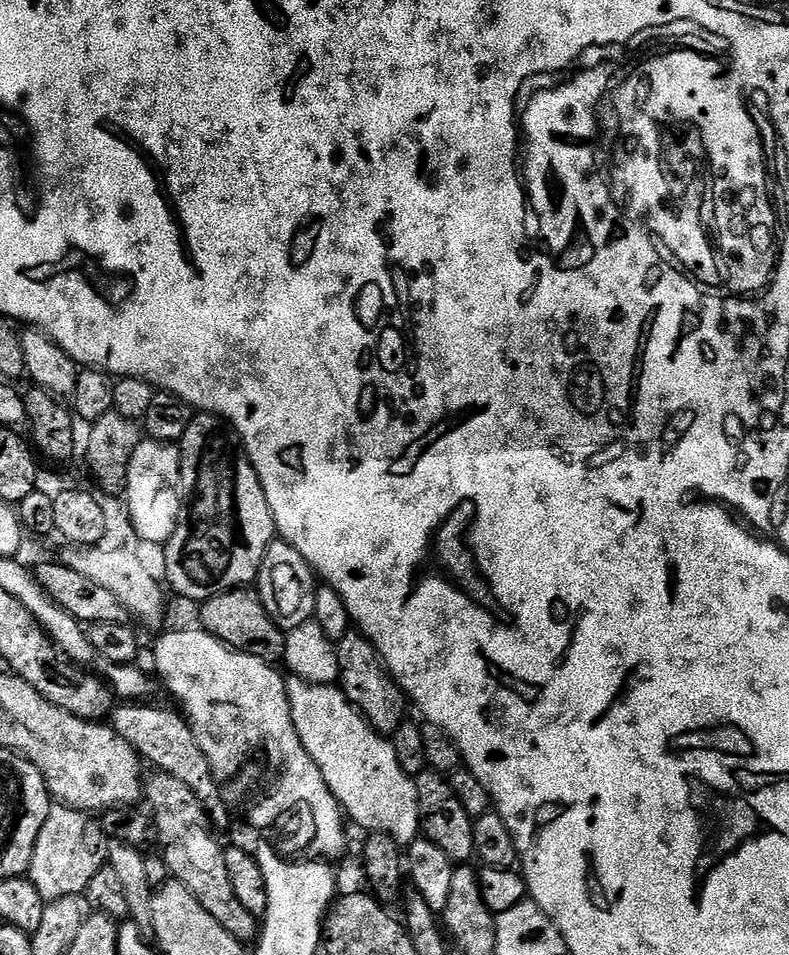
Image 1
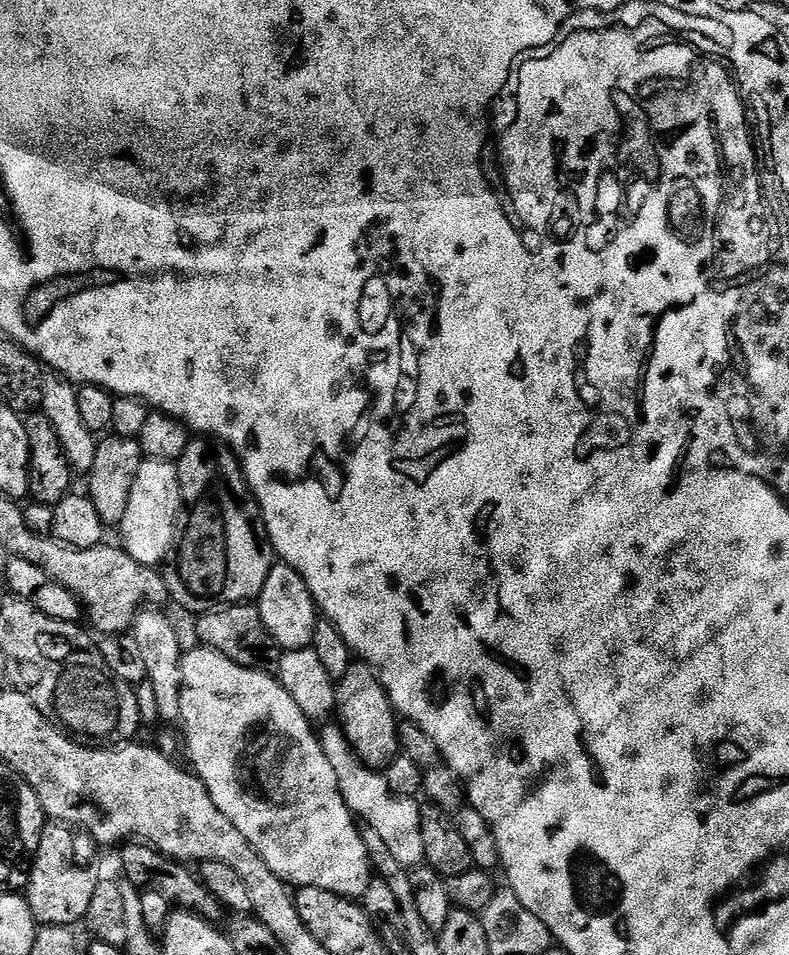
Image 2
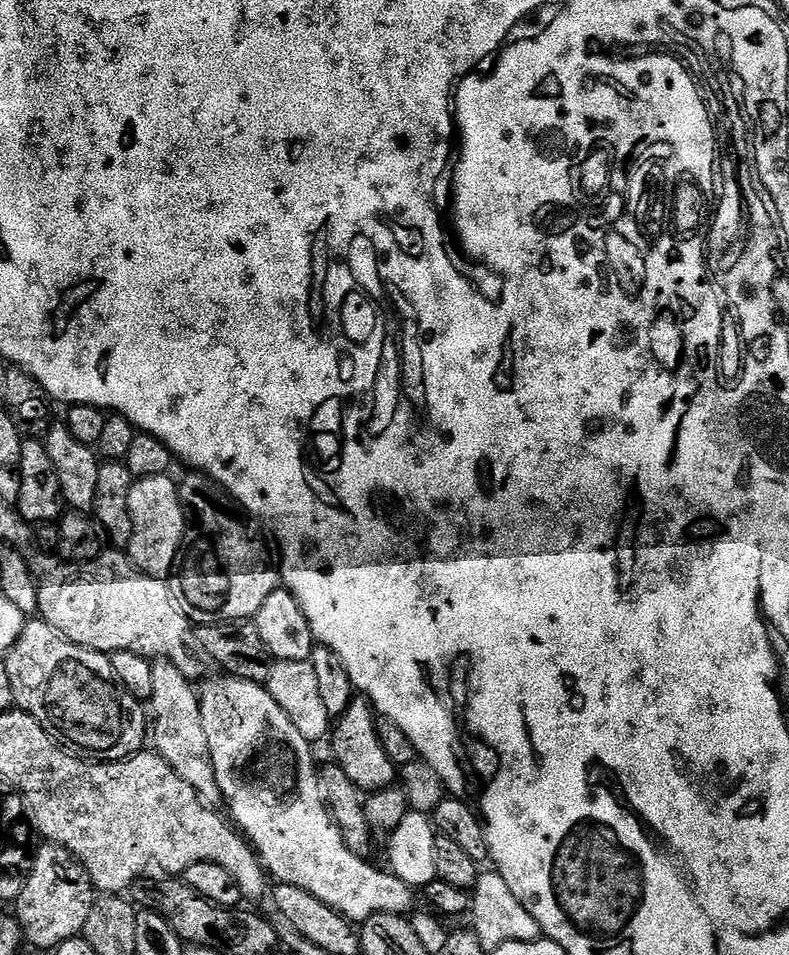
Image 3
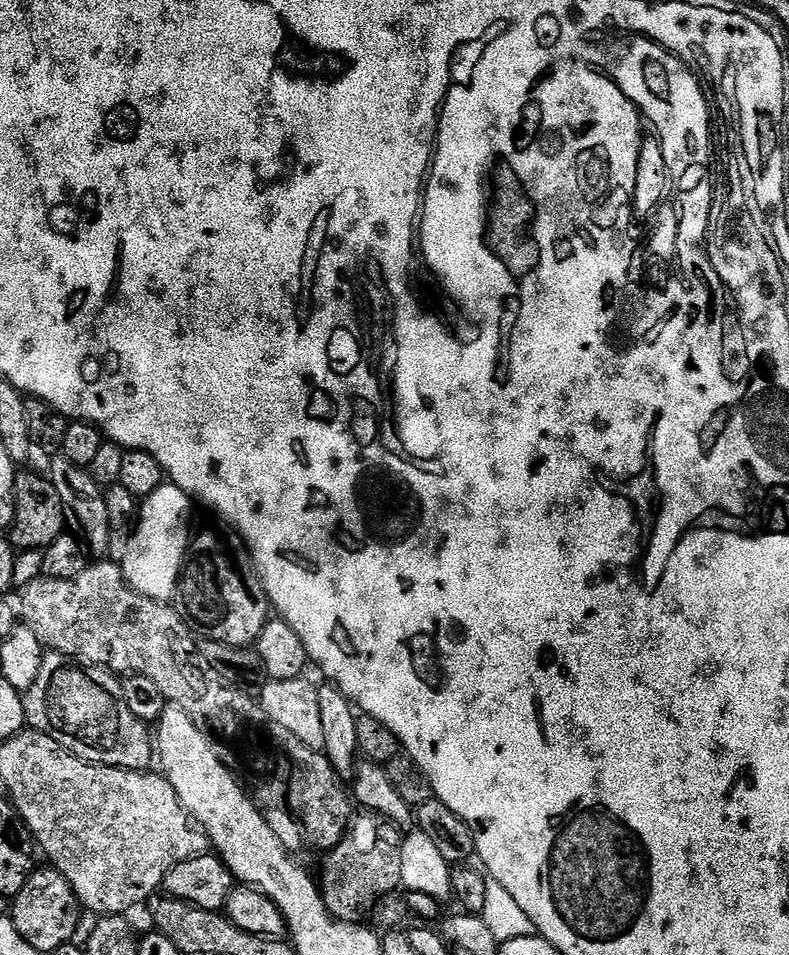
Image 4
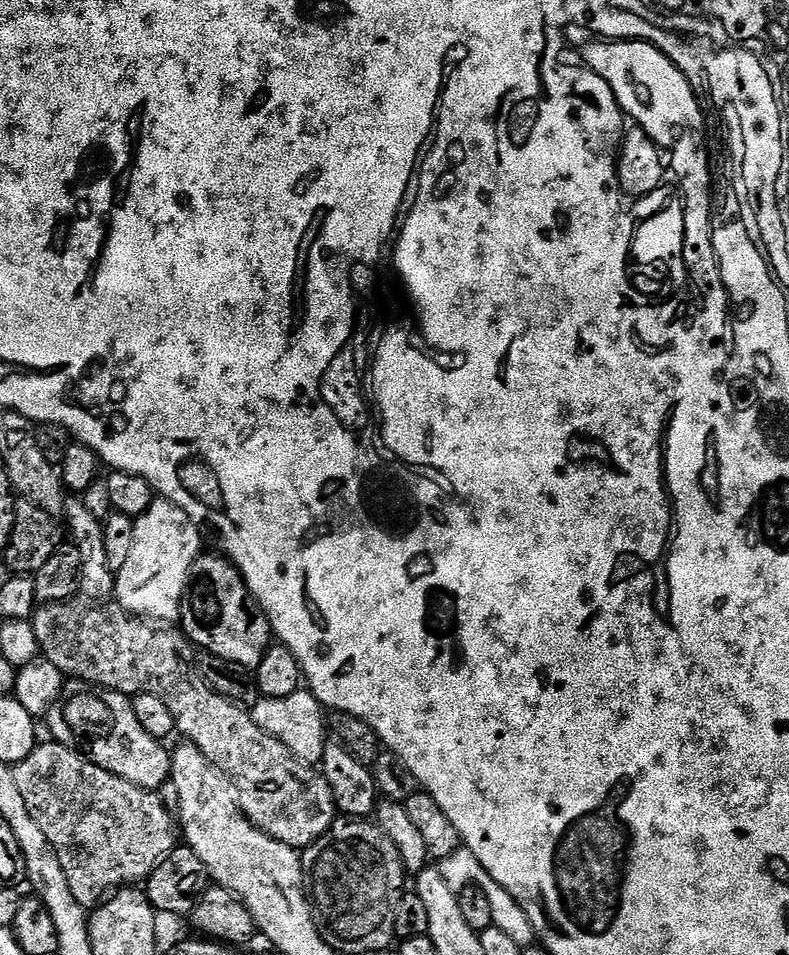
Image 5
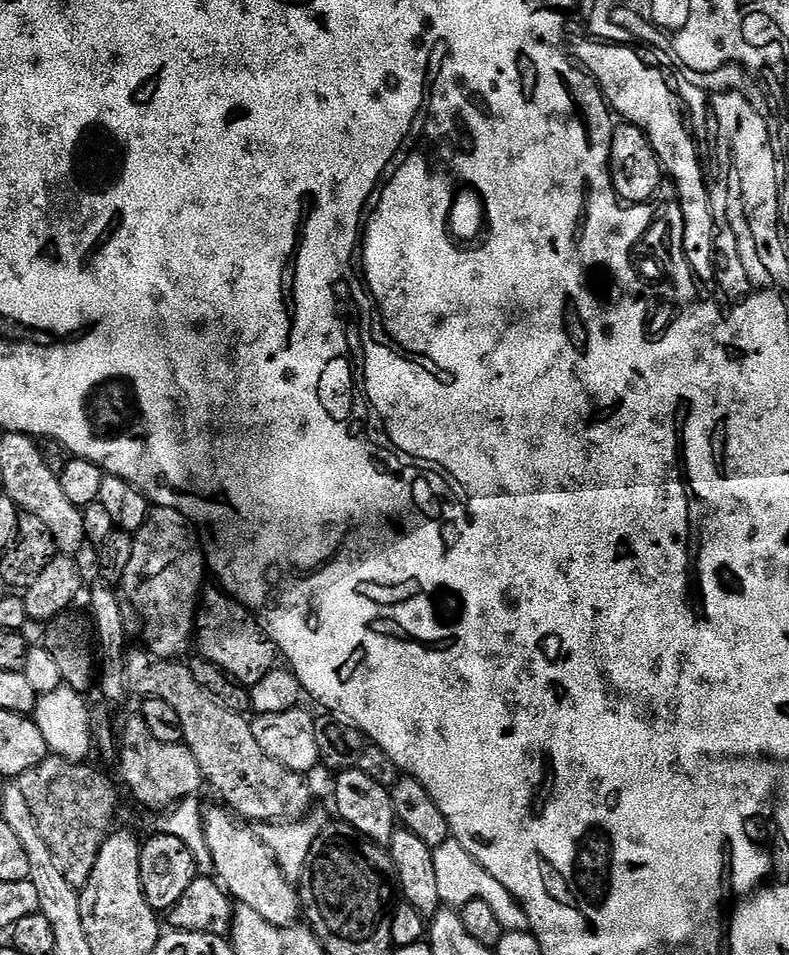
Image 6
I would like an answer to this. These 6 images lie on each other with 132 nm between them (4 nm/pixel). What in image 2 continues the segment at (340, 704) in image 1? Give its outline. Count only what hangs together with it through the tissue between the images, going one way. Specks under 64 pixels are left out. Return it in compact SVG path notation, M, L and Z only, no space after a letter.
M339 727L319 729L318 737L320 746L330 762L330 767L334 769L334 775L338 777L342 798L353 817L361 821L368 820L364 822L367 822L374 830L378 830L378 835L385 840L387 848L393 852L394 858L398 858L398 862L409 866L423 865L421 805L413 797L395 796L388 783L384 781L383 775L377 769L366 767L352 753Z

